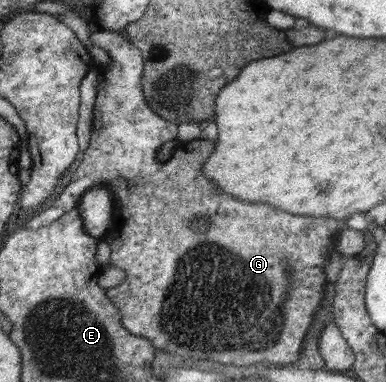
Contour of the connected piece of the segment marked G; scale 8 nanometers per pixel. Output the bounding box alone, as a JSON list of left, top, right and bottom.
[24,29,338,365]

